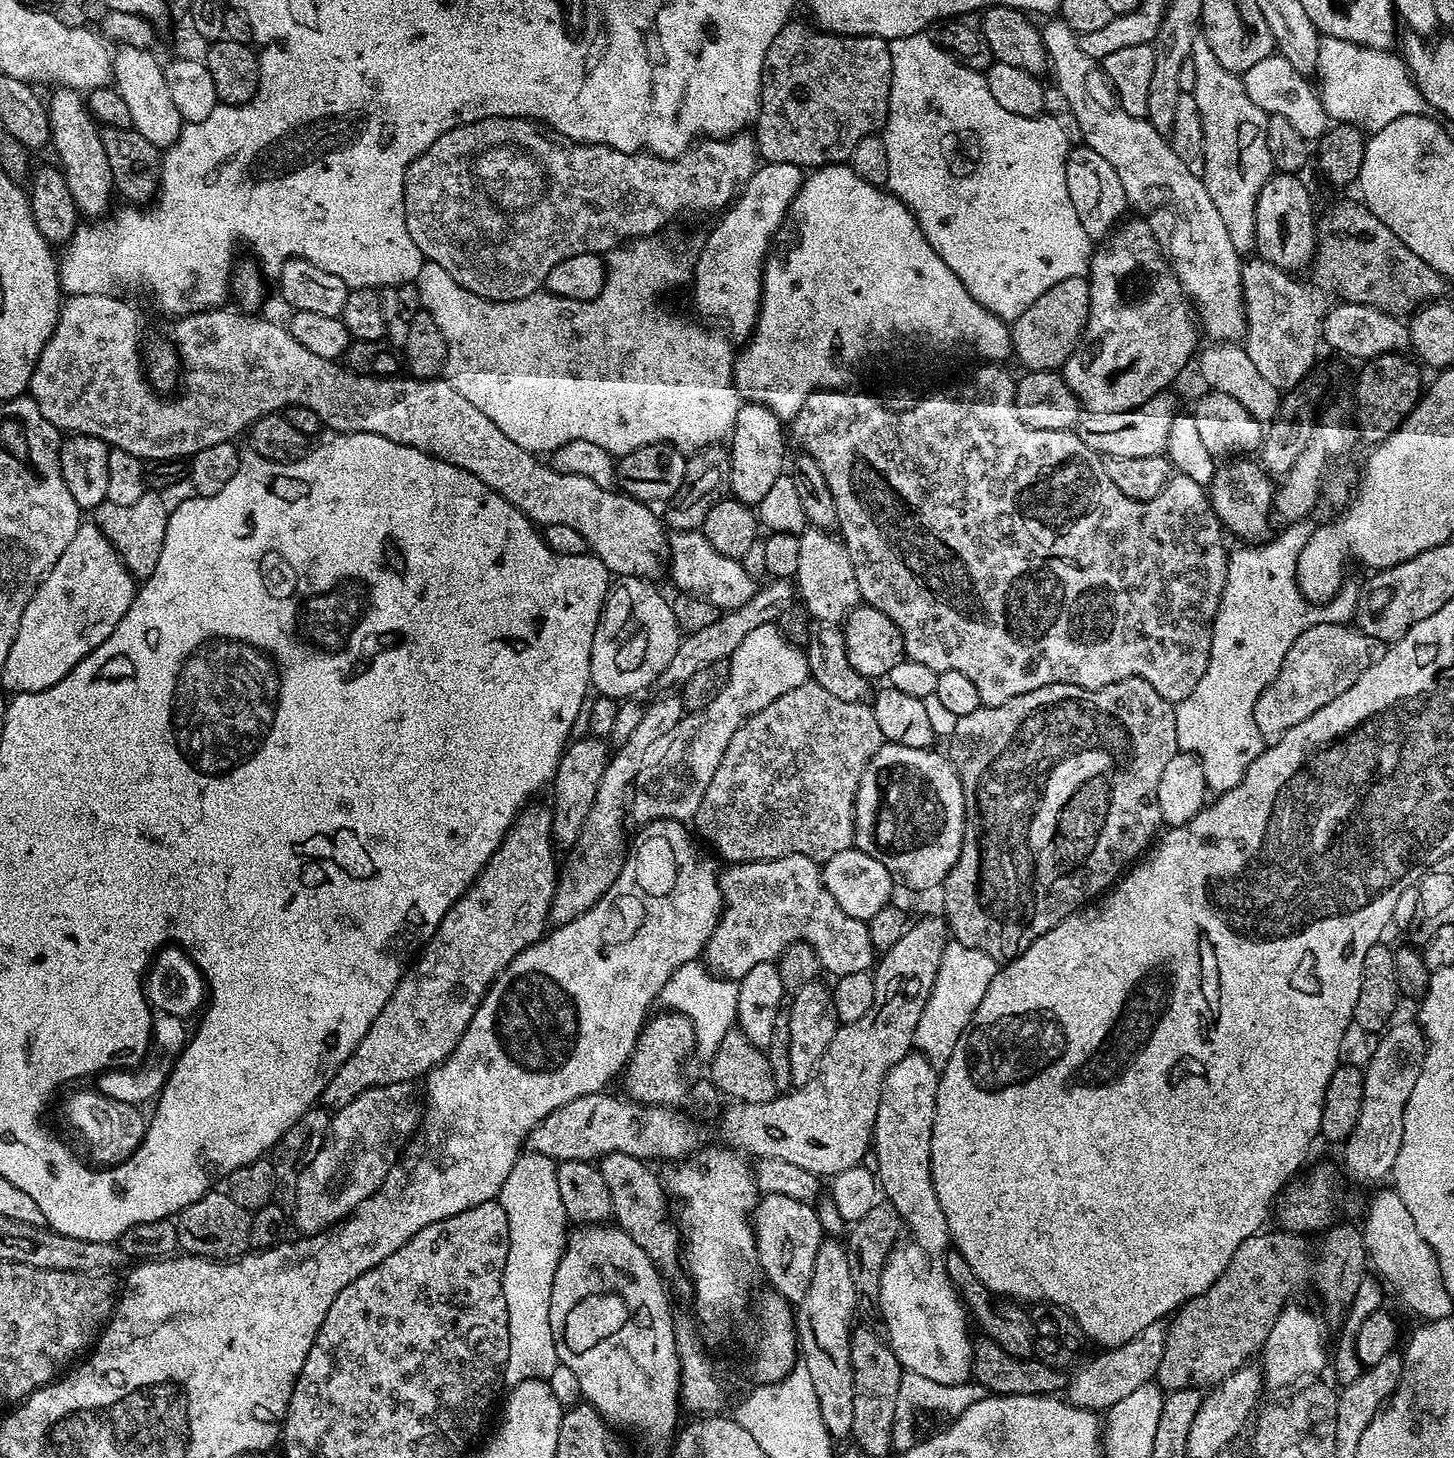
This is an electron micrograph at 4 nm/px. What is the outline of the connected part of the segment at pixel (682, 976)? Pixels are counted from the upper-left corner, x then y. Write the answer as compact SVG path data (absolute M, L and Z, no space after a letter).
M693 962L682 966L671 976L666 982L666 986L662 986L660 991L659 1003L665 1004L669 1013L676 1013L679 1016L684 1016L692 1024L692 1029L695 1032L694 1052L698 1057L710 1058L718 1050L718 1046L722 1042L722 1038L728 1032L733 1031L736 1024L736 1011L738 1010L738 983L735 980L721 978L712 975L703 963Z

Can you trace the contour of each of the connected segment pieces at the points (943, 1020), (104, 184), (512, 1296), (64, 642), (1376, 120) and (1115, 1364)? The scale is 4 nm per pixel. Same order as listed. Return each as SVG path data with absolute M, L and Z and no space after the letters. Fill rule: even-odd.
M955 942L948 943L930 990L930 998L922 1010L922 1016L918 1018L912 1039L915 1051L926 1057L932 1068L939 1070L946 1066L946 1062L950 1062L950 1054L954 1054L958 1038L968 1029L970 1018L974 1010L978 1010L978 1002L982 1002L997 971L998 962L990 958L990 954L982 954L982 950L970 950L970 946Z
M57 87L52 97L46 100L51 132L51 147L56 147L59 167L66 178L66 186L70 186L70 194L74 194L74 202L81 213L96 216L99 212L107 213L108 195L113 195L114 185L110 174L110 162L106 158L106 150L102 150L102 138L98 125L81 96L74 88Z
M521 1155L510 1170L510 1174L506 1174L506 1182L498 1199L502 1210L506 1210L508 1223L508 1253L503 1274L506 1314L510 1330L510 1354L506 1372L509 1377L516 1376L512 1378L552 1378L556 1368L561 1367L561 1362L554 1346L554 1334L550 1330L550 1290L554 1286L558 1262L564 1253L566 1243L564 1227L569 1227L570 1224L566 1210L562 1206L562 1198L558 1194L556 1164L549 1156Z
M81 523L70 541L70 546L62 550L58 562L54 562L52 569L44 573L32 601L22 614L16 637L10 646L10 654L6 654L6 666L2 670L4 684L9 688L9 693L41 692L66 678L66 674L72 672L75 664L82 662L82 658L102 646L102 642L106 642L106 638L114 634L114 626L118 626L126 610L130 610L137 591L136 577L128 571L123 558L116 553L116 547L108 541L106 534L95 523Z
M1321 39L1315 73L1320 74L1318 95L1323 111L1328 111L1333 121L1354 123L1369 133L1382 130L1382 126L1390 126L1390 122L1403 116L1423 113L1426 101L1408 65L1399 55L1392 54L1346 40Z
M1159 1320L1146 1326L1146 1330L1142 1330L1142 1334L1138 1334L1130 1342L1101 1351L1101 1356L1086 1361L1073 1376L1067 1377L1068 1403L1075 1408L1089 1408L1091 1412L1100 1414L1122 1398L1128 1397L1138 1387L1149 1383L1156 1375L1158 1362L1162 1362L1162 1350L1166 1346L1167 1333L1168 1324L1164 1320Z

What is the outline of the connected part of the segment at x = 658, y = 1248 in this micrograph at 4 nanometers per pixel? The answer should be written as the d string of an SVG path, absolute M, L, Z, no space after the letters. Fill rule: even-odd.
M605 1154L600 1157L598 1167L606 1186L610 1186L610 1202L615 1223L626 1235L652 1259L661 1273L667 1274L682 1260L682 1236L677 1225L668 1220L669 1197L661 1179L648 1169L649 1165L639 1156Z

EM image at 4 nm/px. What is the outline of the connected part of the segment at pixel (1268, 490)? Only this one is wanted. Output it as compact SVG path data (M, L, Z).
M1238 458L1219 465L1208 485L1209 500L1221 525L1243 543L1260 544L1271 535L1270 518L1276 502L1276 484L1272 481L1273 477L1259 461Z

